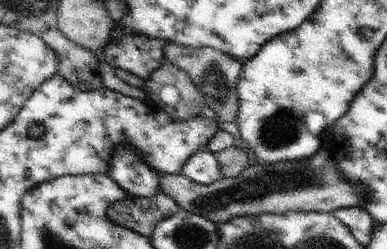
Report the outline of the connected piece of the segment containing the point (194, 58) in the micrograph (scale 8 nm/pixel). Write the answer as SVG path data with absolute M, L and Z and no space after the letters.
M167 43L164 51L169 62L186 71L189 77L193 79L195 87L199 89L199 93L204 97L206 112L215 116L219 123L233 121L238 116L238 78L241 75L243 60L233 59L231 55L227 55L223 51L217 51L213 47L194 49L193 47Z

